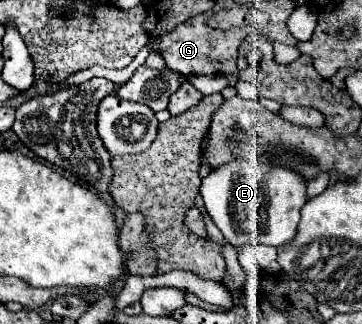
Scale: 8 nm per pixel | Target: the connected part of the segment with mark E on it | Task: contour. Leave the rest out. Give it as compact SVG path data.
M244 159L225 164L219 171L211 171L201 183L201 195L209 217L235 247L251 241L265 245L283 245L291 241L297 233L299 211L307 203L305 183L293 171L269 167L261 161L251 164Z

